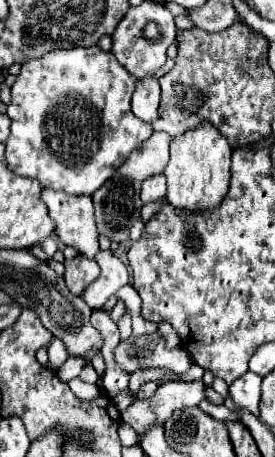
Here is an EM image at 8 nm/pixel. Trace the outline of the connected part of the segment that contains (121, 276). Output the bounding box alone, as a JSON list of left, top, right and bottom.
[81,250,129,308]

